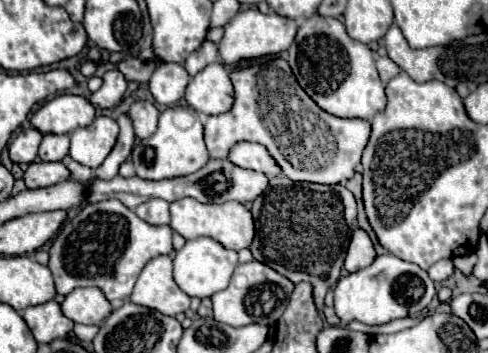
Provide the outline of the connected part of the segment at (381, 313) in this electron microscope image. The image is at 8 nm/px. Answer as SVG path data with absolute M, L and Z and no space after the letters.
M384 254L376 256L376 260L368 268L362 268L338 280L334 288L334 310L342 326L352 320L380 326L396 318L416 318L432 302L434 294L436 288L426 270L418 268L416 264L404 262L394 254Z

